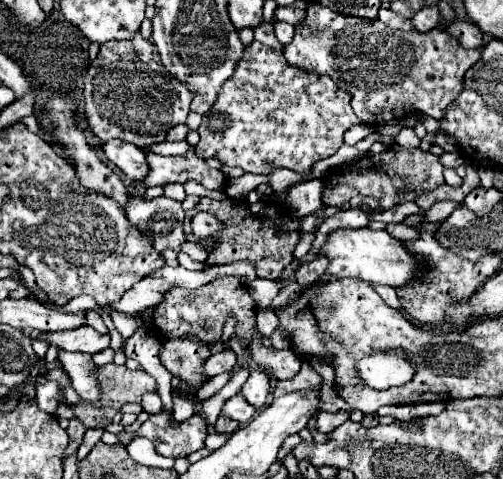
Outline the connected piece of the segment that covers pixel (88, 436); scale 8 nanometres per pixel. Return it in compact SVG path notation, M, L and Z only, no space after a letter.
M86 430L86 434L84 434L84 444L82 444L82 446L78 448L78 452L76 452L78 460L82 460L82 458L92 450L92 446L94 446L96 442L100 442L102 434L104 434L104 430Z

